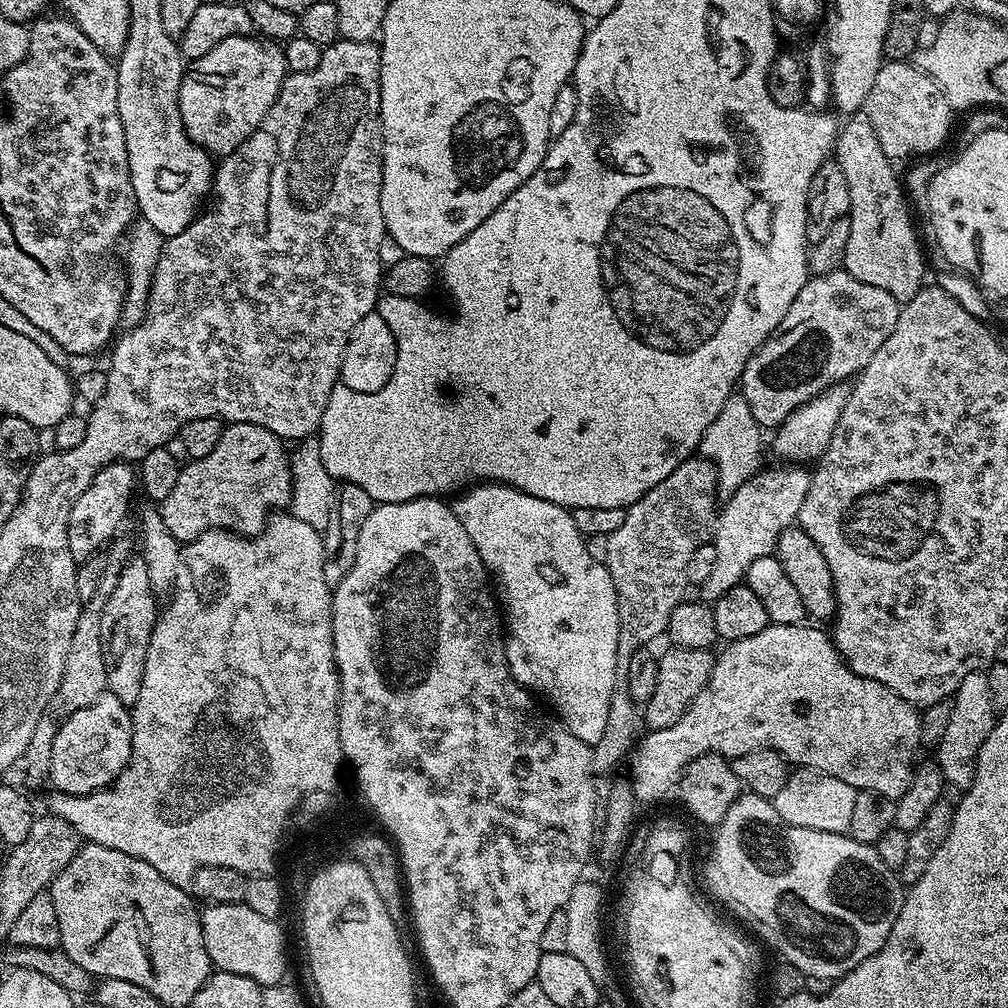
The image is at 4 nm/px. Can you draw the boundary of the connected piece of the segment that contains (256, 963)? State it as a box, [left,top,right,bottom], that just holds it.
[201,904,288,986]

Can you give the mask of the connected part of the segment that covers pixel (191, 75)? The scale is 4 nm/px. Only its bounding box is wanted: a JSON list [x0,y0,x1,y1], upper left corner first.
[178,34,288,157]

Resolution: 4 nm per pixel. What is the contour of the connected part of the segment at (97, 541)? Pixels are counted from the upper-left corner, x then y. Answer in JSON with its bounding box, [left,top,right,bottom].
[66,462,138,562]

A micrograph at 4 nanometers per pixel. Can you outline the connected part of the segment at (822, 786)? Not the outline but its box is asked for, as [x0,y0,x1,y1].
[772,767,858,833]

